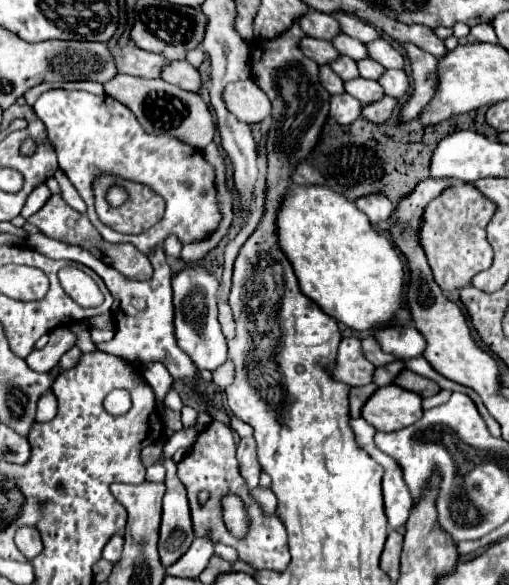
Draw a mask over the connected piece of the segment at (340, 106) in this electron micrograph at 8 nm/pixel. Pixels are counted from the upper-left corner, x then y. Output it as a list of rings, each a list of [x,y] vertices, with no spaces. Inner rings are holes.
[[[343,92],[343,94],[337,94],[337,96],[331,96],[329,104],[331,104],[329,116],[331,116],[335,122],[343,124],[343,126],[355,122],[357,116],[361,114],[361,102],[359,102],[357,98],[351,98],[351,96],[345,94],[345,92]]]

